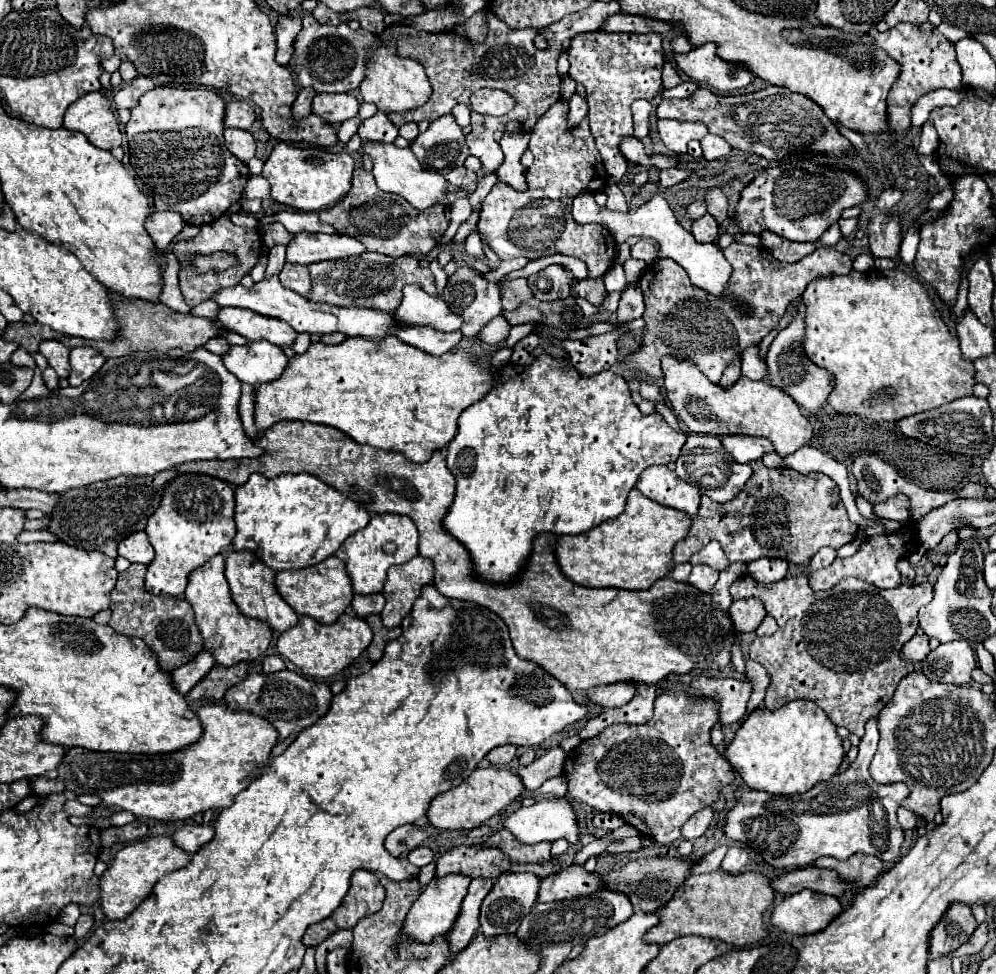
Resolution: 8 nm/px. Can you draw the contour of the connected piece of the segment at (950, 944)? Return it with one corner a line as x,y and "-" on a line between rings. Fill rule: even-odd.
955,902
947,908
947,912
941,916
937,926
931,930
929,936
929,956
939,958
947,956
961,944
965,944
977,926
971,908
967,904

